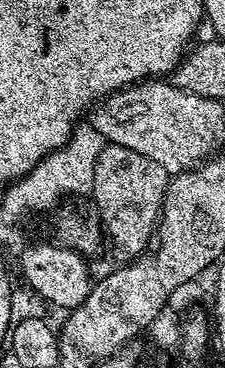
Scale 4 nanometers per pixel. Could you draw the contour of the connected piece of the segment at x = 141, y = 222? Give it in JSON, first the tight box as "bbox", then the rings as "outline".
{"bbox":[91,143,170,253],"outline":[[[106,143],[95,167],[91,191],[92,198],[97,199],[95,208],[101,217],[104,235],[108,239],[110,236],[125,252],[144,253],[154,243],[170,179],[159,162],[143,158],[143,154],[135,154],[135,150]]]}

